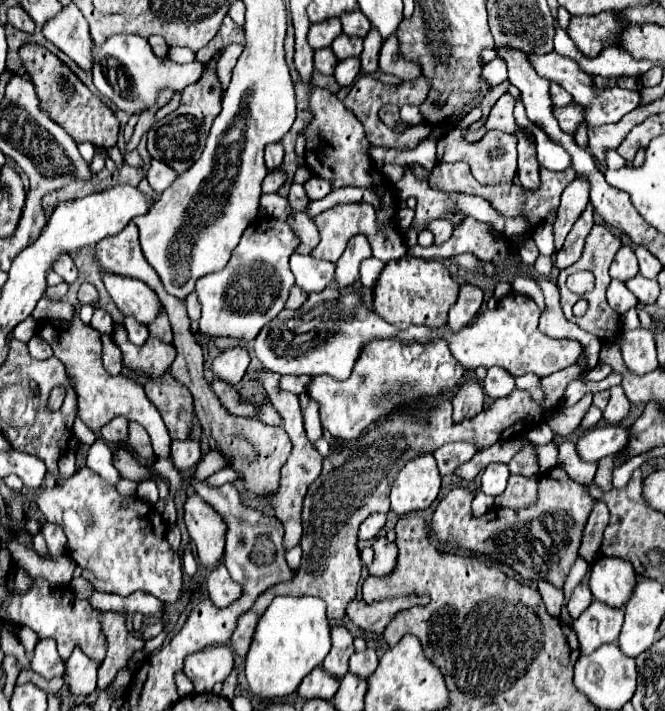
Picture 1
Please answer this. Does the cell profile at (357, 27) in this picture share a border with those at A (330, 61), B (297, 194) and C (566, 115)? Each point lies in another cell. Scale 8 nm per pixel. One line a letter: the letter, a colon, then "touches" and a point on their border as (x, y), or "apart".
A: apart
B: apart
C: apart

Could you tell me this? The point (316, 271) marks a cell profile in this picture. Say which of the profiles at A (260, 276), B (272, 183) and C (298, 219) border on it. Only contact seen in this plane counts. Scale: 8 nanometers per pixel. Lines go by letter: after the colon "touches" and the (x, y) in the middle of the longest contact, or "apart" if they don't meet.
A: touches (290, 269)
B: apart
C: touches (301, 253)

